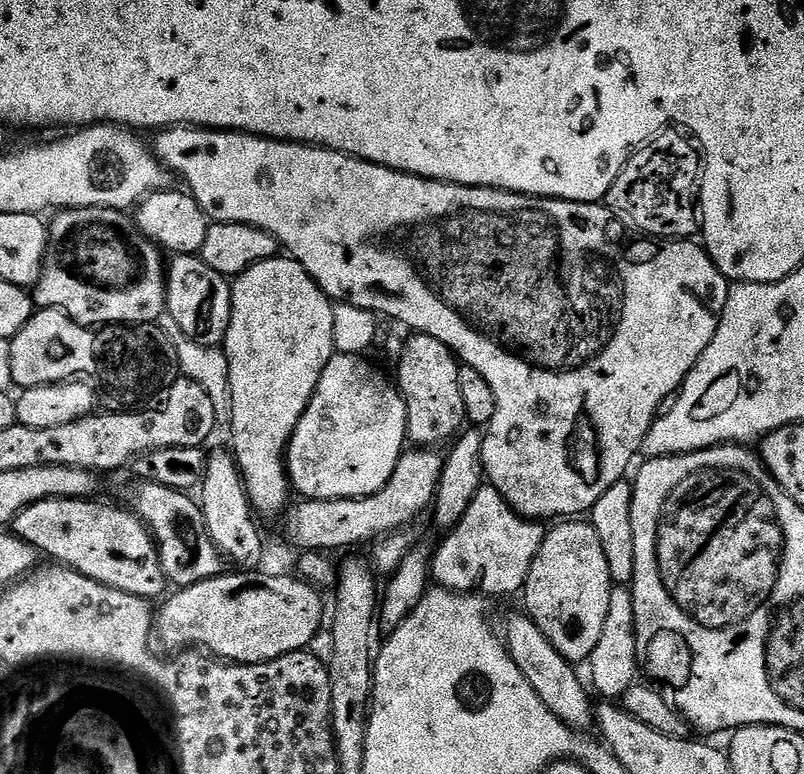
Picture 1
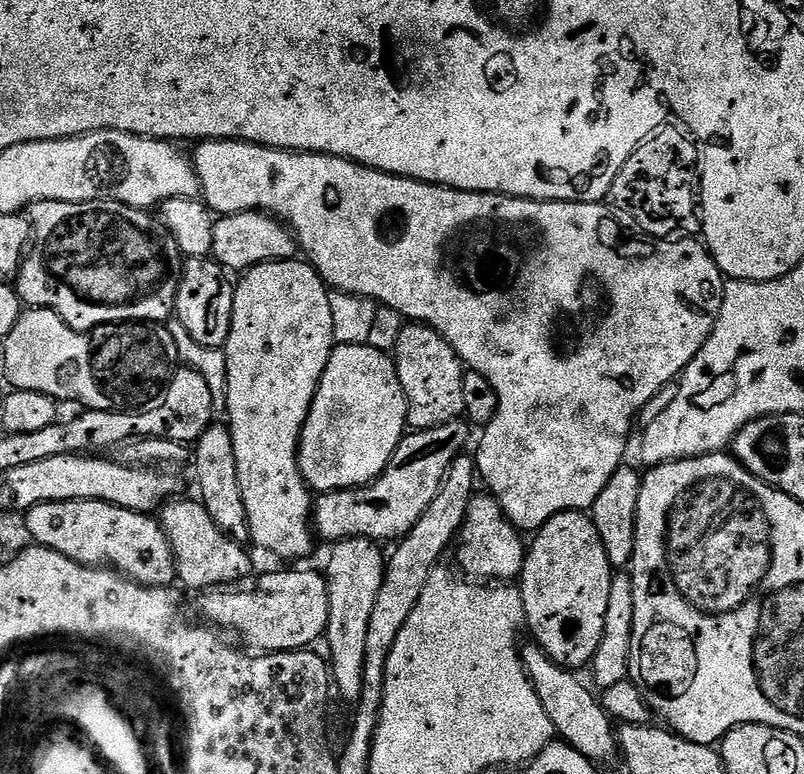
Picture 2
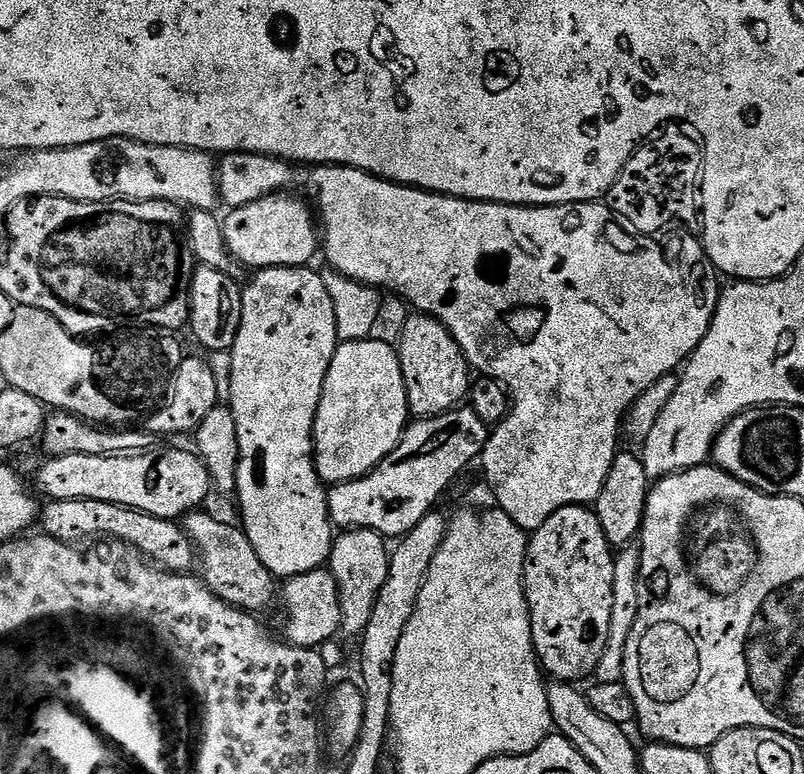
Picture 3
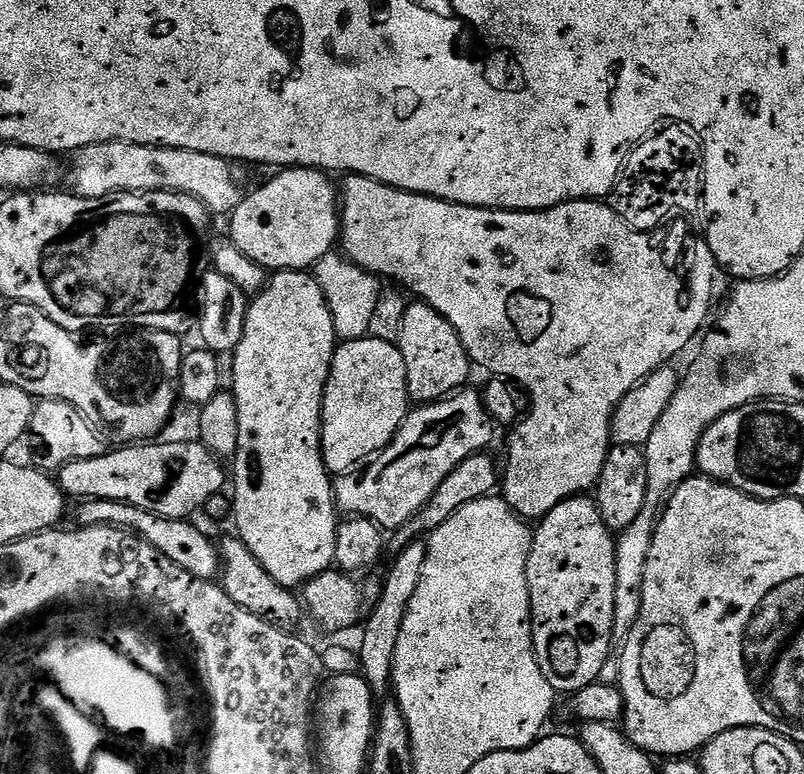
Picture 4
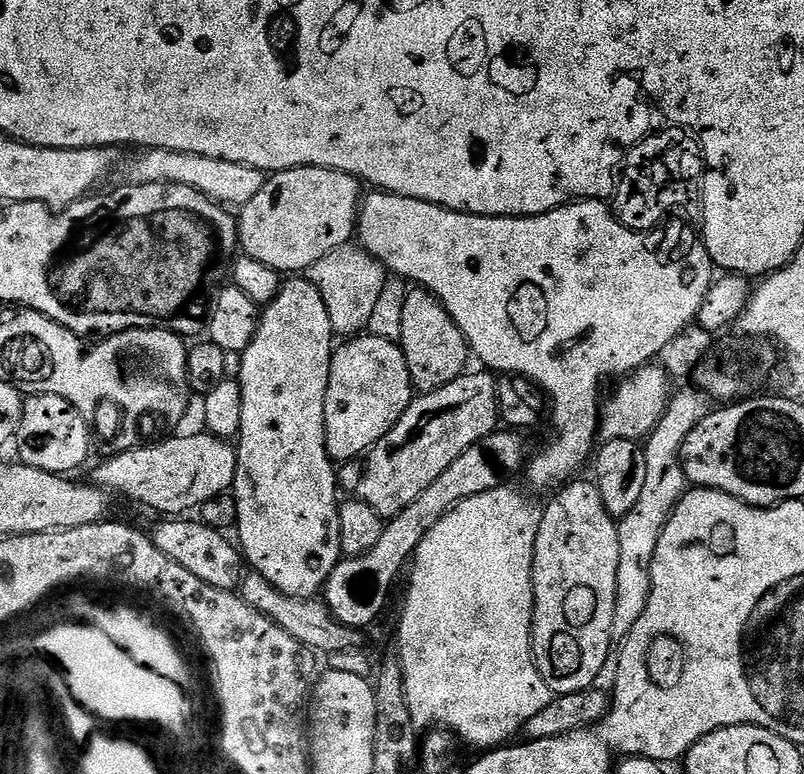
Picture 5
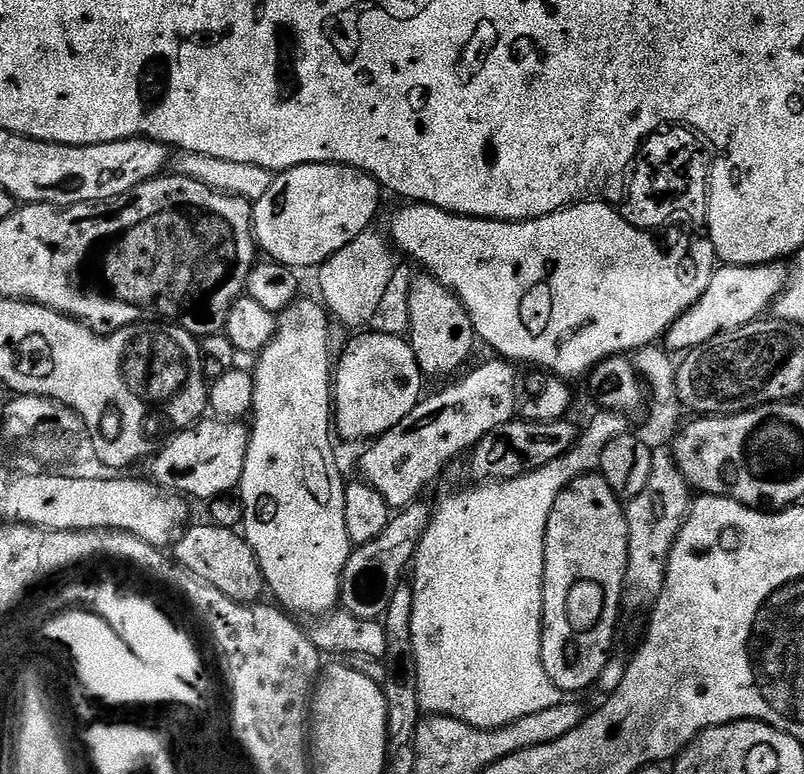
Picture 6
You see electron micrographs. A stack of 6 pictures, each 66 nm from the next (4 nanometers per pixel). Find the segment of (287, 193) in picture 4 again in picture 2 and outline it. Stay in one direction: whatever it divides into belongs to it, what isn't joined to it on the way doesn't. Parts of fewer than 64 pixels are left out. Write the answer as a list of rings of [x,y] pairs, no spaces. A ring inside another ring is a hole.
[[[239,212],[229,216],[220,216],[216,220],[210,256],[225,270],[243,273],[257,266],[267,266],[275,260],[291,260],[297,252],[298,245],[295,235],[271,214]]]

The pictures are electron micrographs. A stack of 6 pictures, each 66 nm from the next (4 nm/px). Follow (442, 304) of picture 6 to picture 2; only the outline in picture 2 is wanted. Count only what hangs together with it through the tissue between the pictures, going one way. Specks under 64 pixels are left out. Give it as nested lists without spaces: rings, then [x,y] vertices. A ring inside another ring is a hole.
[[[423,322],[405,323],[394,351],[398,378],[408,399],[408,423],[413,429],[437,428],[464,416],[464,373],[460,355]]]

